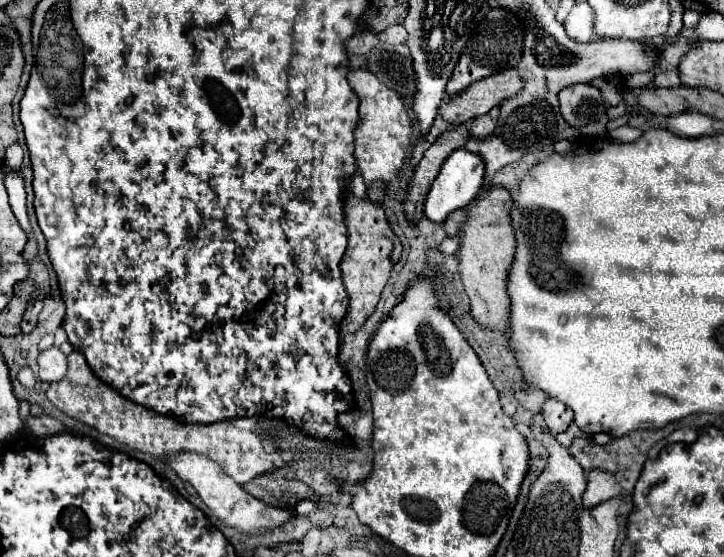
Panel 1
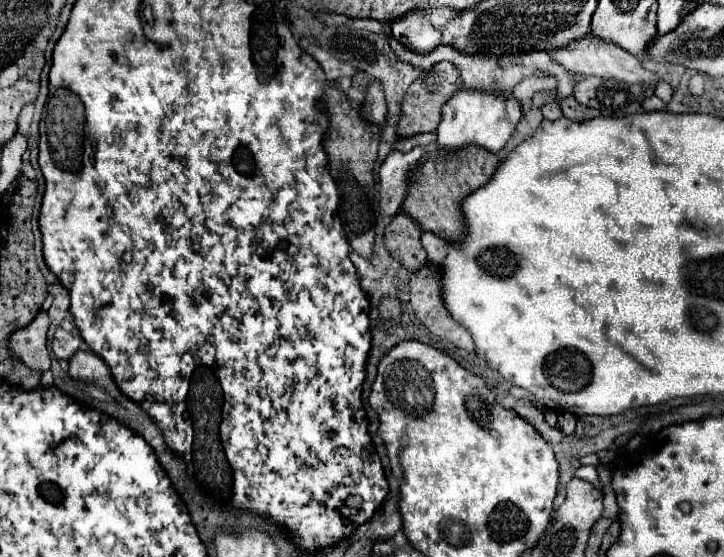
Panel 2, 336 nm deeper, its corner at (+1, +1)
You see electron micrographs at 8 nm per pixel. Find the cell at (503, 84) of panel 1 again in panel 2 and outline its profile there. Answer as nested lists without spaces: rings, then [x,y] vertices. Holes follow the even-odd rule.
[[[438,62],[430,70],[424,70],[404,94],[402,114],[396,126],[398,136],[408,138],[420,132],[434,132],[440,122],[440,108],[458,90],[458,84],[460,84],[460,72],[456,70],[456,66],[452,66],[452,62]]]

